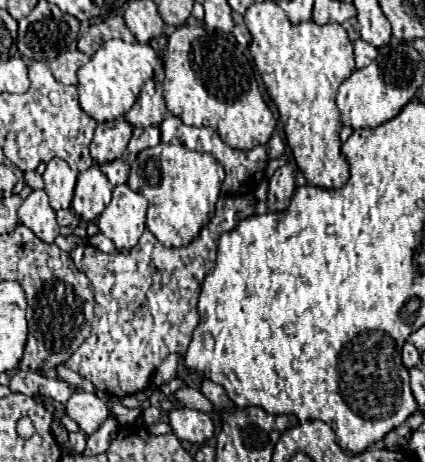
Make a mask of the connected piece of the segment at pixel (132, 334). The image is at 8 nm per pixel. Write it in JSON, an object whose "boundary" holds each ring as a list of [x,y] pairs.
{"boundary":[[[244,197],[242,207],[236,211],[232,201],[226,203],[226,199],[220,199],[214,217],[200,229],[198,237],[178,249],[164,247],[148,229],[130,251],[102,253],[86,245],[78,269],[94,285],[94,319],[90,337],[72,353],[66,365],[96,389],[114,397],[126,397],[146,389],[154,371],[170,353],[186,355],[192,331],[198,325],[196,297],[200,293],[200,281],[212,271],[218,239],[224,231],[234,229],[236,221],[252,213],[254,203],[250,197]]]}

